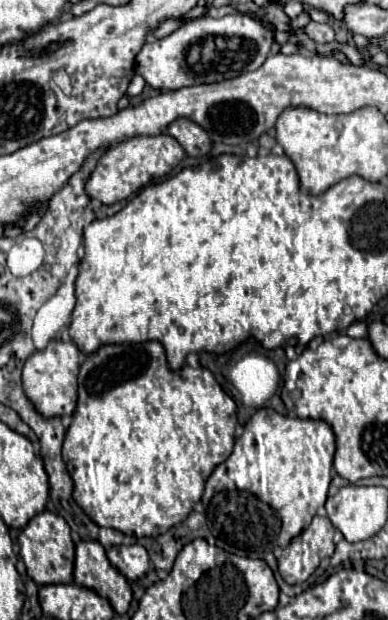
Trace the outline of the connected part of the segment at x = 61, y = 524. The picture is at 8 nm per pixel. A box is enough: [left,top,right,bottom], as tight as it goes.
[19,512,75,584]

